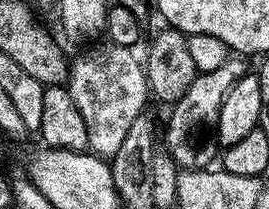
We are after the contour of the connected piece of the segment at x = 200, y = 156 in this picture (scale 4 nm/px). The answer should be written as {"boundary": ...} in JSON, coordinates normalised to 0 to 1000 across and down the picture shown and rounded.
{"boundary":[[[862,263],[851,268],[840,301],[825,301],[825,321],[810,321],[796,340],[732,349],[721,397],[706,397],[691,455],[677,455],[677,474],[662,474],[636,507],[639,545],[625,560],[625,622],[613,636],[606,622],[602,675],[628,751],[673,813],[766,809],[792,785],[784,770],[799,751],[807,766],[810,550],[825,531],[825,493],[840,474],[855,416],[870,416],[870,397],[885,397],[885,378],[900,378],[914,359],[914,330],[892,292],[903,287],[888,268]]]}

